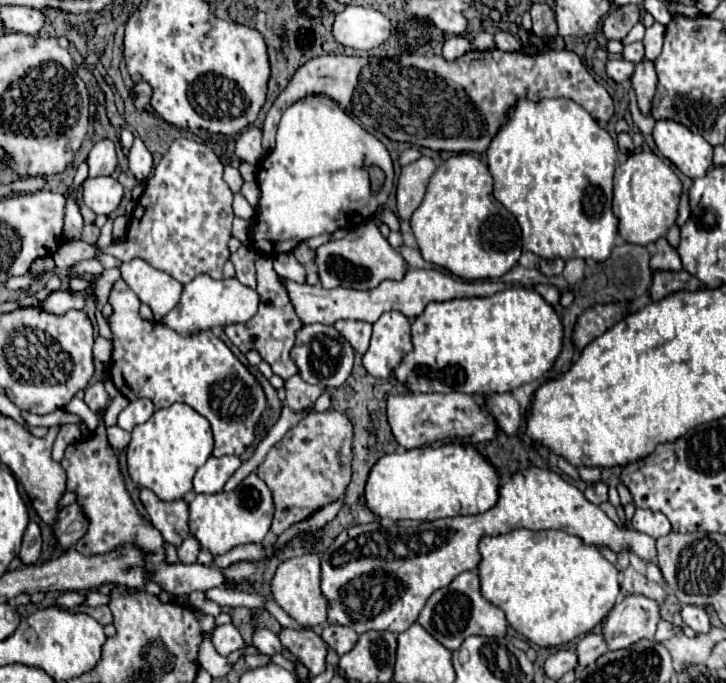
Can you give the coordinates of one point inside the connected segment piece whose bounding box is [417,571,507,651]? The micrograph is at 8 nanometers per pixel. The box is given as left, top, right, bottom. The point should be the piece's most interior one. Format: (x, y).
(452, 614)

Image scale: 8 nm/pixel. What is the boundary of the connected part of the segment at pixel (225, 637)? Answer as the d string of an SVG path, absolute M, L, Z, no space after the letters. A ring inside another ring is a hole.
M231 623L217 627L213 631L211 639L213 639L213 645L215 645L217 653L223 655L223 657L227 657L231 651L237 651L237 649L243 647L243 639L241 639L237 627L231 625Z

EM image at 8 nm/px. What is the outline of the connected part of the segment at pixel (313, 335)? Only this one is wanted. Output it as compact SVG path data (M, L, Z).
M303 325L297 331L293 353L291 353L299 375L305 383L321 385L321 387L339 387L347 381L353 369L353 347L349 341L329 325Z

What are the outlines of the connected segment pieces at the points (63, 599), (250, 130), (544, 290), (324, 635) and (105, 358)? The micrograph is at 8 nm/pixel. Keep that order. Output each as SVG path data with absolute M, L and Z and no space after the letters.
M67 591L57 599L57 605L63 607L77 607L81 603L85 603L85 593L77 593L77 591Z
M247 127L239 139L237 139L237 147L235 147L235 155L251 165L257 165L263 161L265 151L261 147L261 129L257 127Z
M535 285L533 289L551 305L559 303L559 299L561 299L561 291L557 287L553 287L553 285Z
M325 625L321 631L321 639L339 655L345 655L347 651L351 651L353 645L357 643L357 637L359 635L345 625Z
M98 337L95 339L93 357L95 357L97 361L101 361L101 363L109 363L109 359L111 359L112 349L113 345L109 339Z

